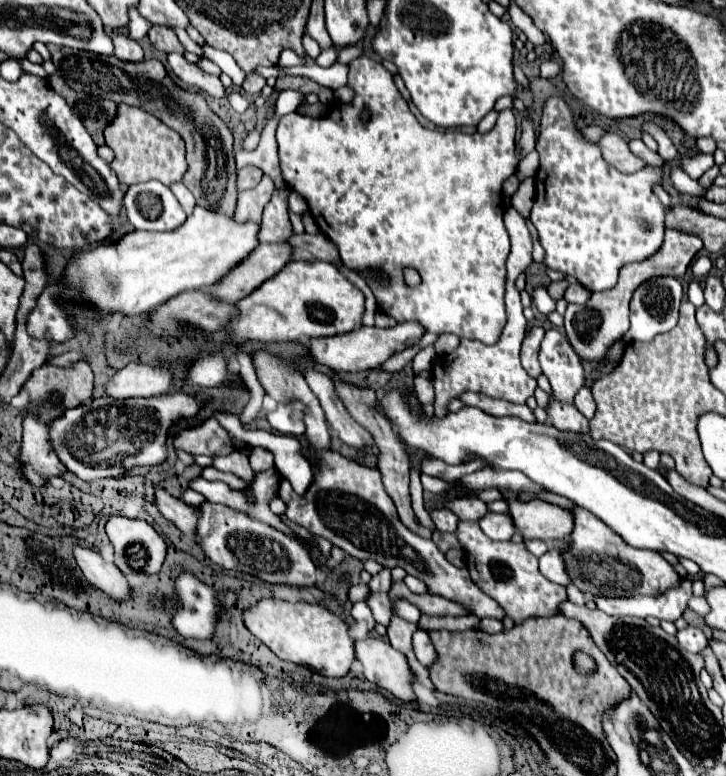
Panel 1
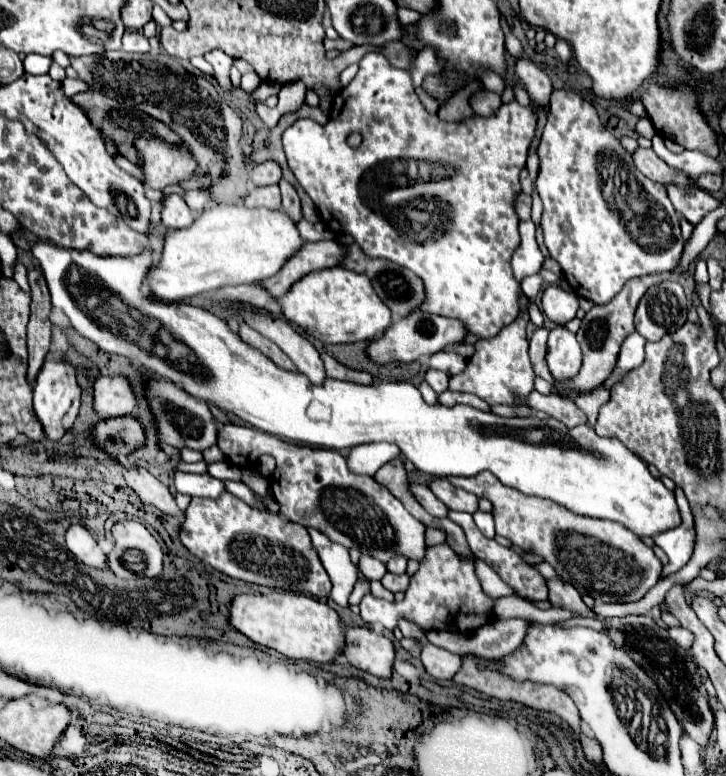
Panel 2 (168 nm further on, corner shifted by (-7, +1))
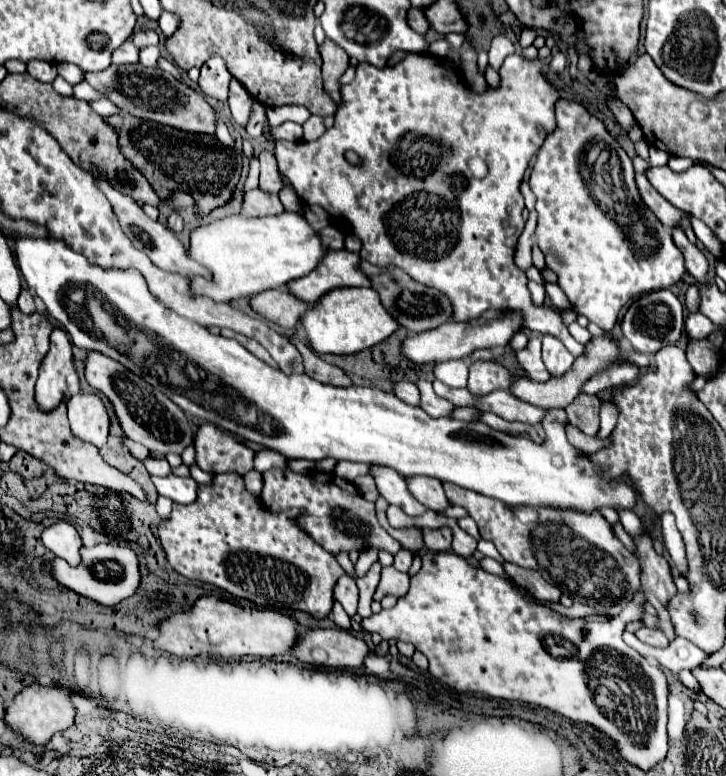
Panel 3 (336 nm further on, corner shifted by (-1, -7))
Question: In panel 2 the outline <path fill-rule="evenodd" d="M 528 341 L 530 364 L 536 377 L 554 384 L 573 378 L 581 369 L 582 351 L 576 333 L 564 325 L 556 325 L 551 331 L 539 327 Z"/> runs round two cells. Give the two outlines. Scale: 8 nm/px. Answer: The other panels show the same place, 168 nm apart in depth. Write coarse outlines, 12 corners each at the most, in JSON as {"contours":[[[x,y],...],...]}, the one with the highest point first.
{"contours":[[[549,331],[546,362],[555,381],[579,372],[576,333]],[[539,327],[531,336],[528,354],[536,377],[554,384],[546,362],[549,331]]]}

